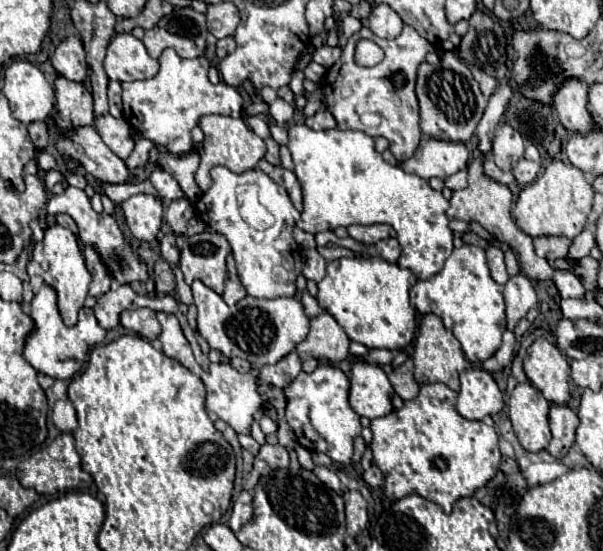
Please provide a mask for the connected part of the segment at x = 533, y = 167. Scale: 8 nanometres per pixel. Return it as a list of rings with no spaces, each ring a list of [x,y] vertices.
[[[521,158],[515,166],[513,166],[513,176],[515,176],[515,182],[517,184],[531,184],[535,178],[537,178],[537,174],[539,174],[539,162],[531,162],[531,160],[525,160],[525,158]]]

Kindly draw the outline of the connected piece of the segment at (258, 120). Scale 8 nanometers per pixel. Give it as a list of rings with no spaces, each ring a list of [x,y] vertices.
[[[258,115],[250,116],[246,123],[263,140],[270,137],[269,126],[264,117]]]

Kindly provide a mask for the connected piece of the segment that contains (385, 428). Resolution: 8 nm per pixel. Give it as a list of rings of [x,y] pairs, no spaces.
[[[441,382],[425,384],[401,410],[371,422],[371,452],[375,464],[385,474],[385,494],[389,498],[399,500],[401,496],[419,494],[449,514],[459,498],[473,496],[475,490],[483,488],[497,474],[501,452],[495,428],[483,420],[463,418],[455,402],[457,392],[449,386]]]

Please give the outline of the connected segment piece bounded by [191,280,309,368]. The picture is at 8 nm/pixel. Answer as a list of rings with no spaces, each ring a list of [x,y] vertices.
[[[201,280],[191,284],[195,306],[197,306],[197,328],[199,334],[209,342],[213,350],[223,352],[225,356],[249,360],[255,368],[265,364],[275,364],[287,356],[309,332],[309,318],[303,312],[303,304],[297,298],[275,298],[275,300],[257,300],[245,296],[239,304],[239,312],[233,314],[223,298],[207,288]]]

